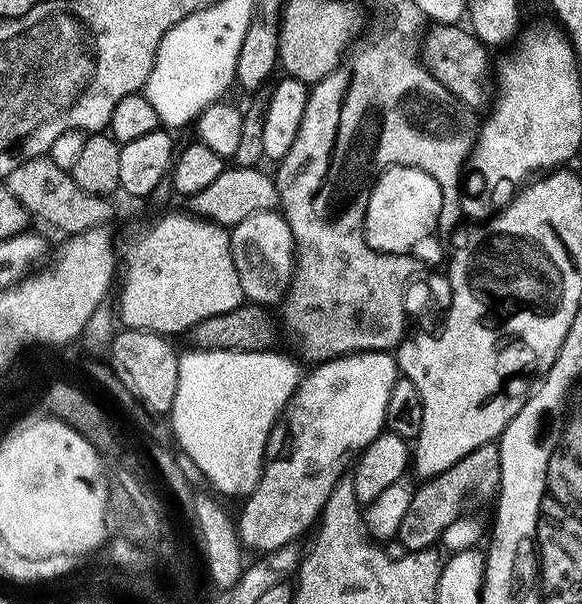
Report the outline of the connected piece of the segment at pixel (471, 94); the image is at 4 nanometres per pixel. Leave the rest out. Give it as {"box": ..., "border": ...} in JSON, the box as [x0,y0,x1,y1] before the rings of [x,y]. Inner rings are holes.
{"box":[421,24,495,114],"border":[[[435,24],[426,29],[421,40],[423,64],[454,97],[477,114],[486,107],[488,109],[493,102],[495,82],[490,55],[490,49],[473,32],[459,24]]]}

